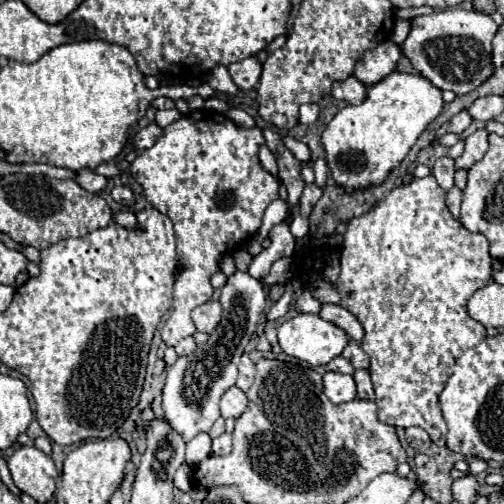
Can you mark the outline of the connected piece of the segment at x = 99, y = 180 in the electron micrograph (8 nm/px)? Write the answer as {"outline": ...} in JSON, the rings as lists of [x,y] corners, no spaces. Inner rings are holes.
{"outline":[[[82,169],[76,173],[76,181],[90,193],[100,193],[106,189],[108,179],[102,175],[96,175],[92,169]]]}

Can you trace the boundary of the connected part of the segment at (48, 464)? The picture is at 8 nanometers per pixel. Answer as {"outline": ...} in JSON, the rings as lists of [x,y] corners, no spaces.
{"outline":[[[24,445],[8,459],[8,469],[22,493],[28,493],[38,503],[48,503],[52,499],[58,471],[46,453],[34,445]]]}

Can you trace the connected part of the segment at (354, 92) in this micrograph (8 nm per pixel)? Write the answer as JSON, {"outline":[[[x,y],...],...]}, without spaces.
{"outline":[[[354,75],[348,77],[346,81],[336,81],[334,83],[334,89],[332,89],[332,97],[336,99],[342,99],[350,105],[356,105],[356,103],[362,103],[366,99],[366,85],[360,83]]]}

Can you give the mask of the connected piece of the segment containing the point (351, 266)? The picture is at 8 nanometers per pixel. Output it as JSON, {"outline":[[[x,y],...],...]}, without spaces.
{"outline":[[[428,175],[426,179],[414,179],[410,185],[400,185],[396,189],[392,189],[382,203],[378,203],[372,211],[354,217],[348,223],[348,229],[344,233],[344,245],[342,245],[342,253],[340,253],[340,275],[338,275],[338,293],[340,293],[340,305],[344,309],[348,309],[352,315],[356,315],[356,319],[362,323],[364,327],[364,337],[360,341],[360,347],[370,355],[370,377],[372,377],[372,385],[376,391],[376,405],[378,405],[378,419],[386,425],[392,427],[422,427],[430,439],[438,445],[444,447],[446,445],[446,421],[442,417],[440,411],[440,403],[438,397],[446,387],[446,381],[452,375],[452,367],[456,363],[456,359],[470,347],[482,343],[486,339],[486,329],[474,321],[468,311],[466,311],[466,301],[472,297],[472,293],[484,285],[488,285],[492,281],[492,257],[488,253],[488,239],[480,233],[470,233],[446,207],[446,191],[436,183],[434,175]]]}

